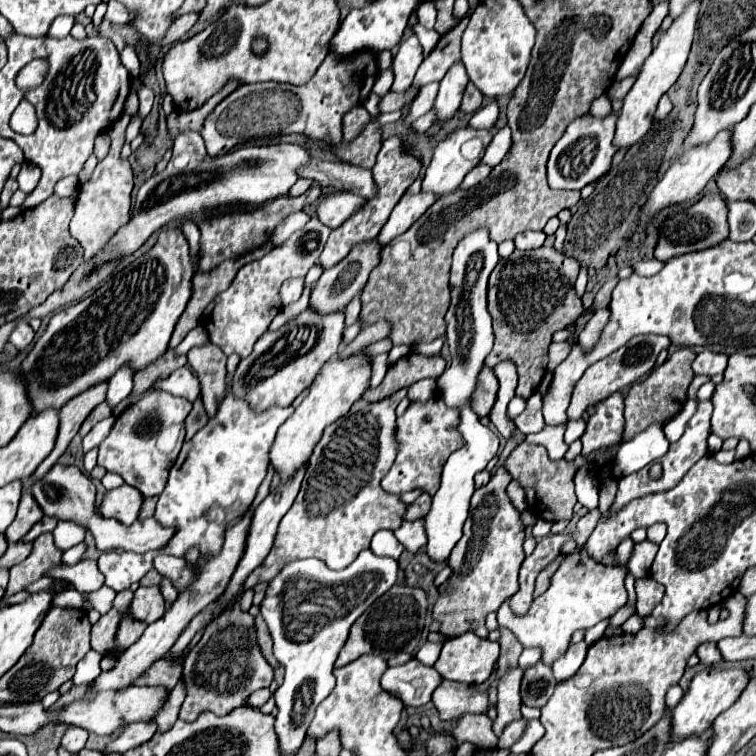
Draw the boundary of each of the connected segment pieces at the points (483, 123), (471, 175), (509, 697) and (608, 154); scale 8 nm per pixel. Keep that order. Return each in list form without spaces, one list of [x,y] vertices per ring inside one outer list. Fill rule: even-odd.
[[[497,101],[486,104],[484,108],[480,108],[476,111],[469,121],[469,125],[475,129],[487,129],[491,130],[494,128],[495,123],[499,117],[499,106]]]
[[[480,162],[476,168],[472,168],[472,170],[468,172],[468,176],[462,180],[460,188],[472,188],[472,186],[476,186],[478,182],[482,182],[488,174],[490,174],[490,166],[486,166],[486,164]]]
[[[518,666],[508,668],[506,674],[498,680],[498,718],[494,720],[494,732],[498,736],[506,724],[510,724],[516,718],[522,718],[520,680],[522,680],[522,670]]]
[[[612,110],[606,118],[594,118],[590,114],[584,114],[568,124],[548,158],[548,186],[552,190],[582,190],[584,186],[600,180],[610,172],[612,158],[616,154],[616,146],[612,144],[616,120],[618,114]]]

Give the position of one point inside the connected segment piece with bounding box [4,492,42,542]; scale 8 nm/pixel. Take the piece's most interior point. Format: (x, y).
(29, 512)

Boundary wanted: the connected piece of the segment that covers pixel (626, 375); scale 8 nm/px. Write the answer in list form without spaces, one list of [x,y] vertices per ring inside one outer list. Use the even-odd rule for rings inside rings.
[[[634,336],[628,344],[624,344],[624,348],[618,348],[616,352],[612,352],[612,356],[592,364],[584,376],[578,380],[578,384],[574,386],[572,392],[572,400],[568,406],[568,418],[576,420],[580,416],[586,414],[586,410],[594,404],[598,404],[600,400],[608,398],[610,394],[622,390],[624,386],[632,386],[634,382],[638,382],[642,376],[646,376],[656,362],[656,356],[660,354],[662,348],[668,348],[670,340],[666,336]]]

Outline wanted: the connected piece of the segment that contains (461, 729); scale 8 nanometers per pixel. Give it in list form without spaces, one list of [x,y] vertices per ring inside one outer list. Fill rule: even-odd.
[[[466,714],[452,729],[451,734],[457,746],[463,742],[470,742],[480,748],[492,749],[498,744],[492,724],[492,720],[485,714]]]

